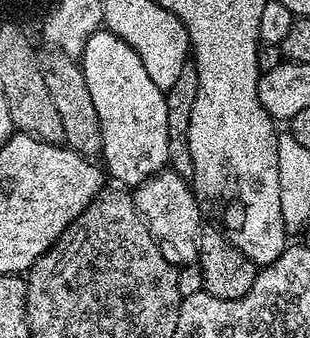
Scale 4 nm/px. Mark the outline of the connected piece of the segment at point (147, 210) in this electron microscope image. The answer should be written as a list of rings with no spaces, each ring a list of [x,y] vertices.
[[[164,169],[136,186],[133,194],[137,210],[164,257],[178,267],[194,264],[198,260],[203,214],[188,180],[173,170]]]

